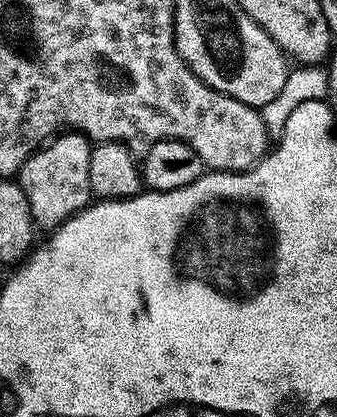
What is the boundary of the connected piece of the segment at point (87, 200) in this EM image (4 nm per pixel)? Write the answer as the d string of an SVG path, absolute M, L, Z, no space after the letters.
M59 133L53 140L35 150L18 171L16 181L28 200L30 216L39 227L57 228L78 211L91 205L92 191L88 180L91 145L85 134Z

